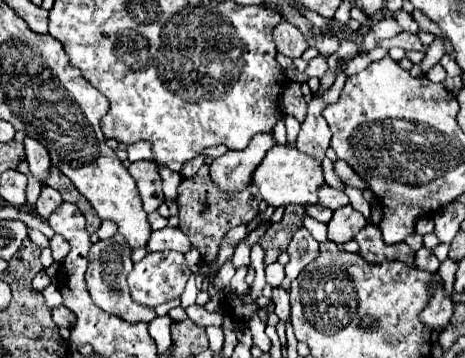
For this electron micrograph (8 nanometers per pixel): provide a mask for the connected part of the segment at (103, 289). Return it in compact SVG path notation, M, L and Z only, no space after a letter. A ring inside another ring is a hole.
M116 233L112 239L94 243L90 247L90 255L88 255L88 261L90 261L88 271L86 271L88 291L92 295L92 301L98 307L102 307L104 311L108 311L108 313L112 313L112 315L116 315L128 323L150 323L156 317L156 311L132 301L130 291L128 291L126 277L132 271L130 253L132 253L132 249L128 247L128 243L124 241L124 237L120 233Z

